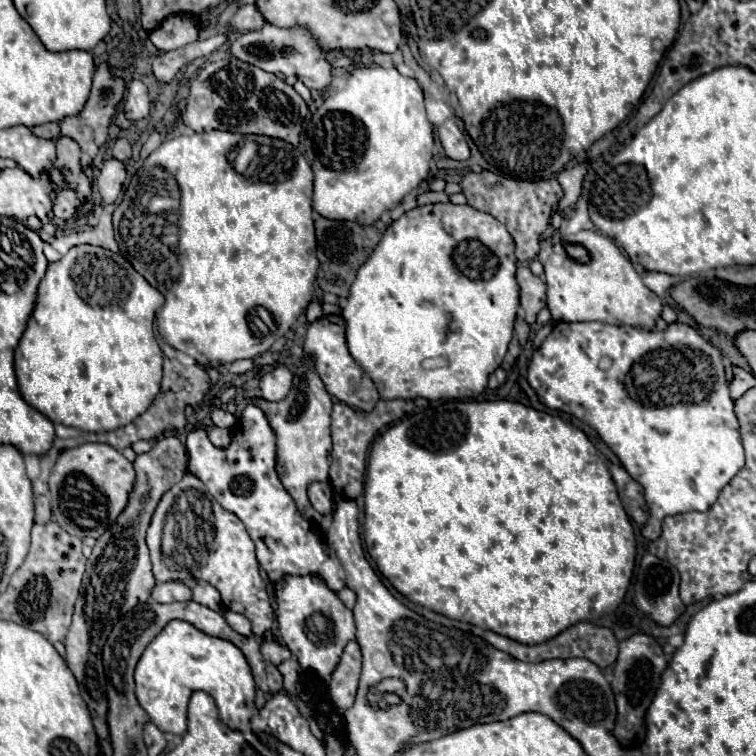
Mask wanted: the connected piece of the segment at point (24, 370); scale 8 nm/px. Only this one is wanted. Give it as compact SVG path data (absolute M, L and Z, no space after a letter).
M94 245L72 247L60 261L48 265L44 281L40 281L40 287L38 287L38 301L36 301L34 313L30 315L28 327L26 327L18 347L16 347L14 369L16 369L18 389L24 397L24 401L28 405L32 405L34 409L38 409L42 415L46 415L52 423L78 427L84 431L114 431L118 427L128 425L132 419L142 415L152 405L152 399L160 393L163 356L158 343L156 343L156 337L154 337L154 315L162 305L164 305L164 295L158 289L154 289L120 253L112 253L112 251L106 251L102 247L94 247Z

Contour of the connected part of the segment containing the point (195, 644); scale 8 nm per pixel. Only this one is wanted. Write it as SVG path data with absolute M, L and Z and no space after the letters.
M178 619L168 623L164 631L160 631L160 635L146 647L136 665L134 677L136 697L142 709L164 733L184 735L188 699L198 689L216 699L220 721L230 729L246 731L250 727L250 717L256 711L254 679L242 651L230 641L204 635L190 623Z

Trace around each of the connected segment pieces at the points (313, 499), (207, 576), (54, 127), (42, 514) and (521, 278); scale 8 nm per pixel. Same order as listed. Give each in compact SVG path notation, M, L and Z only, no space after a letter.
M316 481L316 483L310 483L308 485L308 497L310 497L310 503L312 507L326 515L332 511L332 489L330 489L330 483L328 481Z
M186 473L180 483L170 487L154 515L146 533L146 543L150 549L152 573L156 581L180 581L196 579L206 581L218 589L226 609L242 613L252 621L252 631L262 639L260 651L268 661L280 665L280 661L290 659L287 647L275 640L267 641L264 633L270 631L274 621L274 609L266 593L266 583L260 577L260 565L254 555L254 543L240 519L220 507L212 499L210 491L196 479L196 475Z
M46 123L40 127L32 127L32 133L42 139L56 139L60 135L60 127L58 127L58 123Z
M38 495L34 505L36 505L36 523L48 523L50 521L50 499L46 495Z
M518 267L516 279L520 285L520 305L526 311L526 321L532 325L538 311L546 307L546 283L532 275L528 267Z

